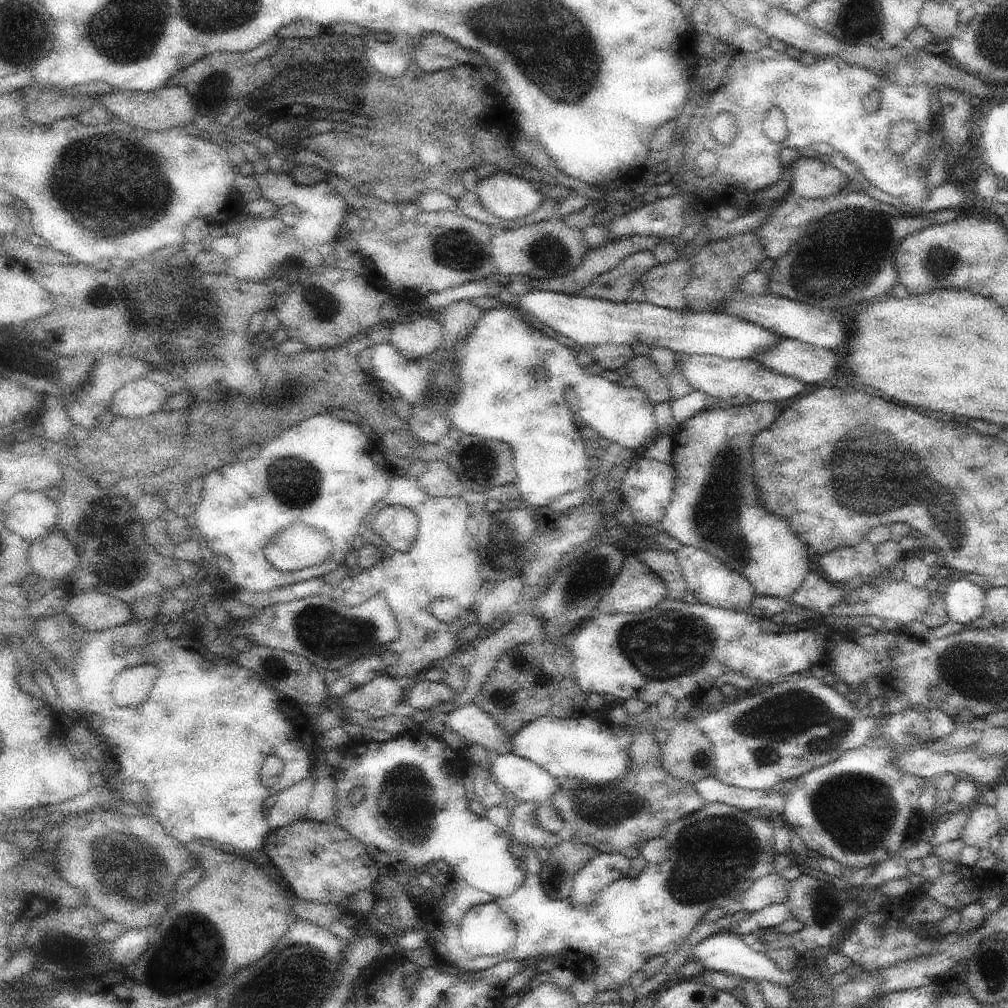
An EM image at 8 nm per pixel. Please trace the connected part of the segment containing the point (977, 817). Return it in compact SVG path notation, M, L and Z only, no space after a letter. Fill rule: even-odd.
M979 801L972 809L964 825L960 840L966 845L988 849L990 838L999 834L1001 820L994 807Z

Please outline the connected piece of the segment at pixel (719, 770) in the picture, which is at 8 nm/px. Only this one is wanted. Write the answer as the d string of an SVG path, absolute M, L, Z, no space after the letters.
M808 677L799 678L798 680L788 680L783 683L775 683L774 685L762 686L758 694L751 696L748 694L740 700L729 700L715 708L708 709L704 714L695 715L693 717L696 726L702 730L702 732L710 739L715 752L715 777L720 779L729 785L734 785L737 787L744 787L745 789L758 789L763 791L771 790L772 786L777 782L786 782L790 778L800 778L800 776L805 775L812 769L827 765L828 763L834 762L840 755L843 755L847 750L860 748L861 746L867 745L874 738L871 737L871 733L878 726L878 722L882 720L883 722L887 718L874 717L872 714L865 709L861 704L853 704L848 701L847 697L838 694L836 690L826 684L823 679L818 677Z

